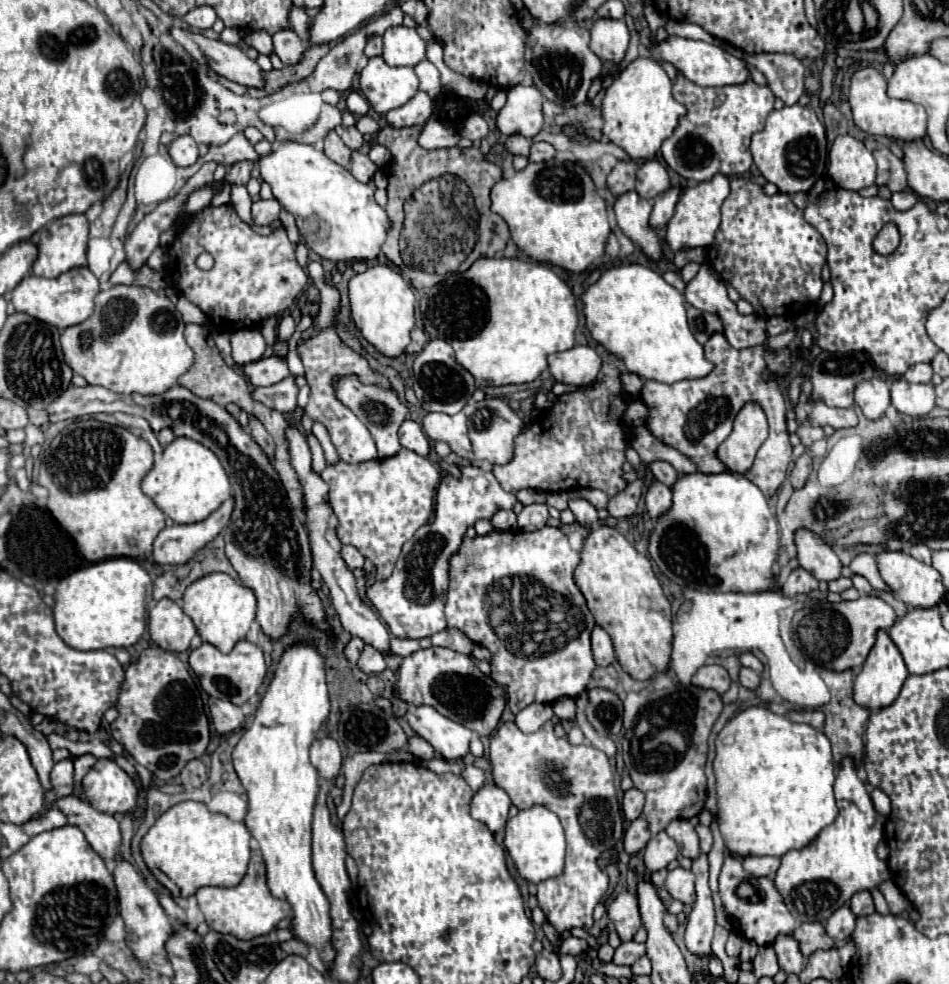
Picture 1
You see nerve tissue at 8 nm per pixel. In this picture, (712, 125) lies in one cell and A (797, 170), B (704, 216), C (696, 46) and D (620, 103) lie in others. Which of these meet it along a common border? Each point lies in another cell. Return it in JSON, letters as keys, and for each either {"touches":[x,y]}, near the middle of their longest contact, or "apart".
{"A":{"touches":[755,133]},"B":{"touches":[709,179]},"C":{"touches":[711,86]},"D":{"touches":[678,118]}}

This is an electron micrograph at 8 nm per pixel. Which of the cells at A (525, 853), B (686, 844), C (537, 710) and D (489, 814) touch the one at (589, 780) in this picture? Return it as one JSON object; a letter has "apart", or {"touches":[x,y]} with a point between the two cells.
{"A":{"touches":[563,832]},"B":"apart","C":{"touches":[531,731]},"D":{"touches":[504,791]}}

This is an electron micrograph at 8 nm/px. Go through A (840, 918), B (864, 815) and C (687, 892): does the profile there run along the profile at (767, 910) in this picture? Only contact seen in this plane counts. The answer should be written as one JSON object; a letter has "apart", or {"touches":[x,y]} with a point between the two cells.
{"A":"apart","B":{"touches":[784,902]},"C":"apart"}

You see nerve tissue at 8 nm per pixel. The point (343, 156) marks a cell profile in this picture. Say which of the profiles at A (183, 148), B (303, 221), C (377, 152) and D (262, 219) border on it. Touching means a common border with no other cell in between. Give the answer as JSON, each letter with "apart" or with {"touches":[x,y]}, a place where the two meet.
{"A":"apart","B":{"touches":[332,159]},"C":"apart","D":"apart"}

